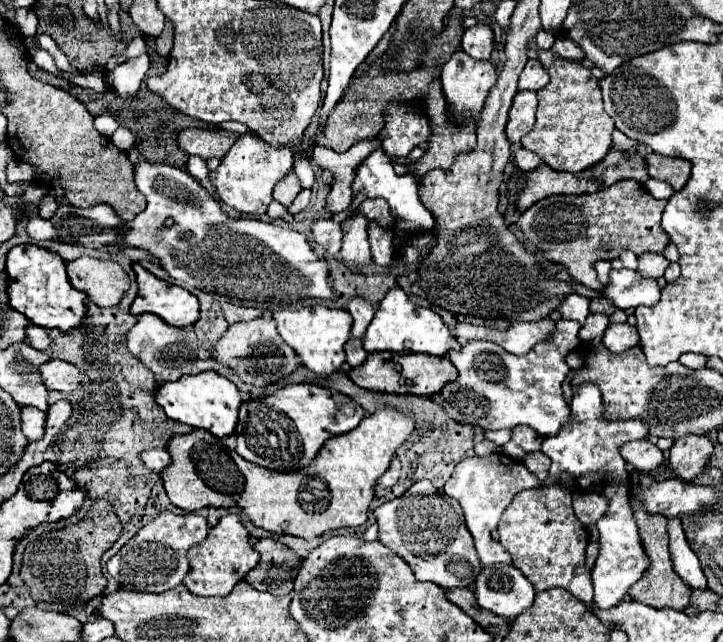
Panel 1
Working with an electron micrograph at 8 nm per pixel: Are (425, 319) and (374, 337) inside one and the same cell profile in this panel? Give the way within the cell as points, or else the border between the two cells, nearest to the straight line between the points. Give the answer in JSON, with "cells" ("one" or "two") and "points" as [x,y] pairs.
{"cells":"one","points":[[399,336]]}

